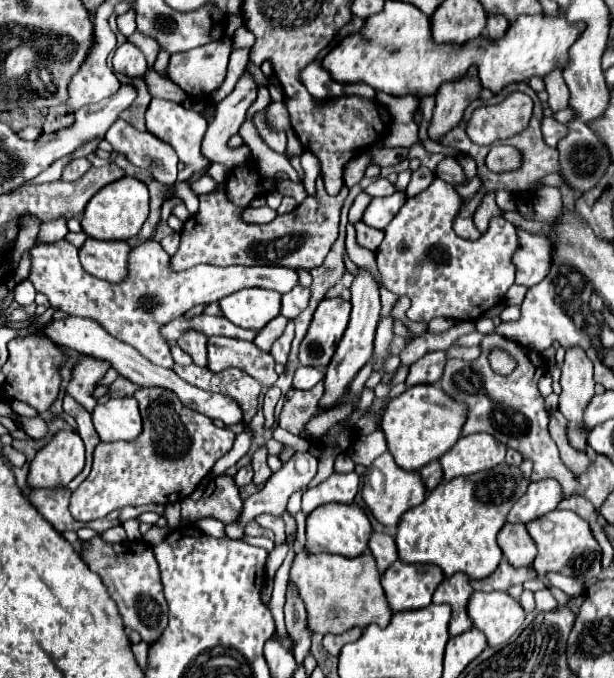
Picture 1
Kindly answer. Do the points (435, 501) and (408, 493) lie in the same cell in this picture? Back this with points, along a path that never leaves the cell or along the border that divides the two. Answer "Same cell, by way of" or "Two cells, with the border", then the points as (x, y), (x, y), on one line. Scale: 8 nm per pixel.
Two cells, with the border (395, 530), (402, 515), (412, 509), (412, 507), (417, 507), (420, 503), (423, 503), (427, 492)

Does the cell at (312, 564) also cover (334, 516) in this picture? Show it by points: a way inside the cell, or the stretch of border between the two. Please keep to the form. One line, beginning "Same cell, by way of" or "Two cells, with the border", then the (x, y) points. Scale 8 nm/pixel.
Two cells, with the border (304, 550), (309, 554), (331, 553), (343, 555), (348, 559), (359, 557), (360, 555), (363, 555), (365, 552), (368, 551)

